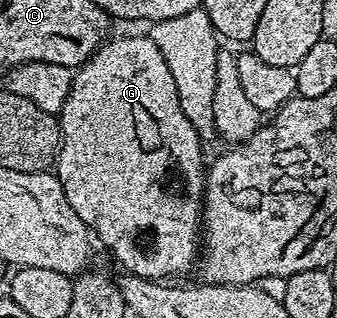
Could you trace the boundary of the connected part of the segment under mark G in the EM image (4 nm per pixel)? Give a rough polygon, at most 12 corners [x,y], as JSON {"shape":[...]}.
{"shape":[[145,34],[74,71],[56,174],[123,272],[195,266],[207,168]]}

